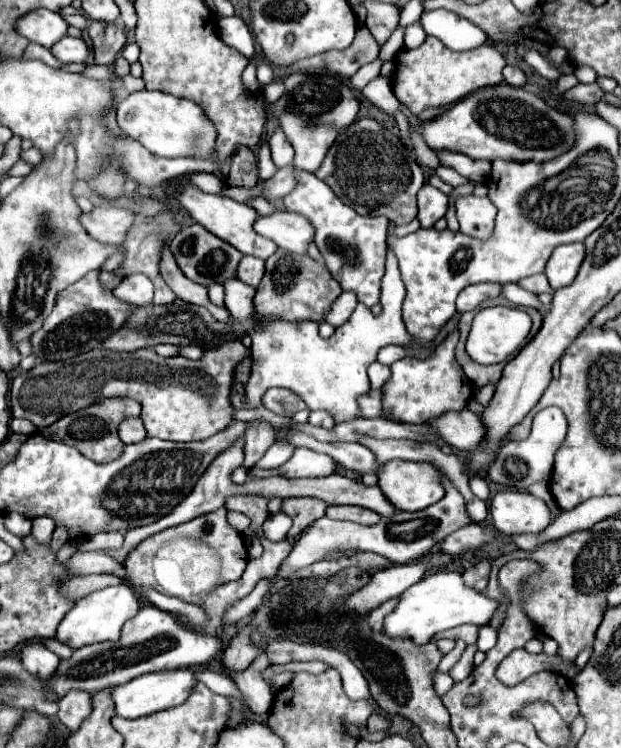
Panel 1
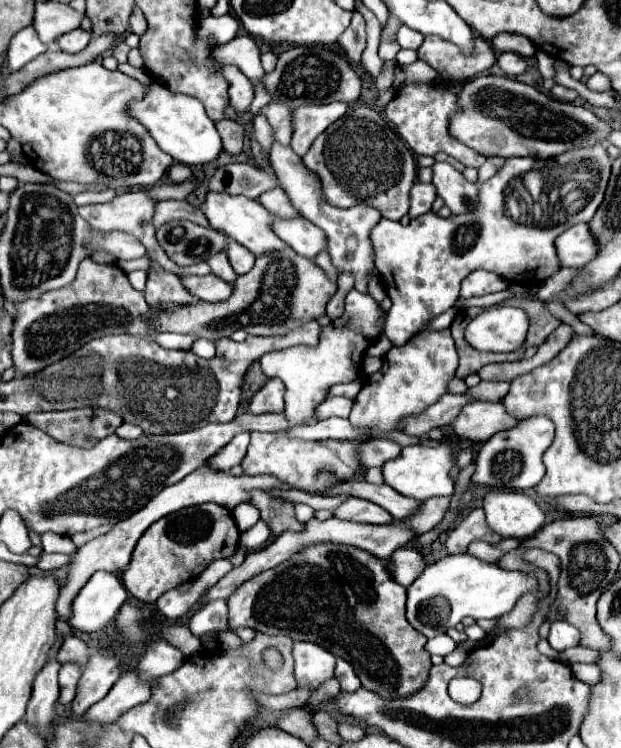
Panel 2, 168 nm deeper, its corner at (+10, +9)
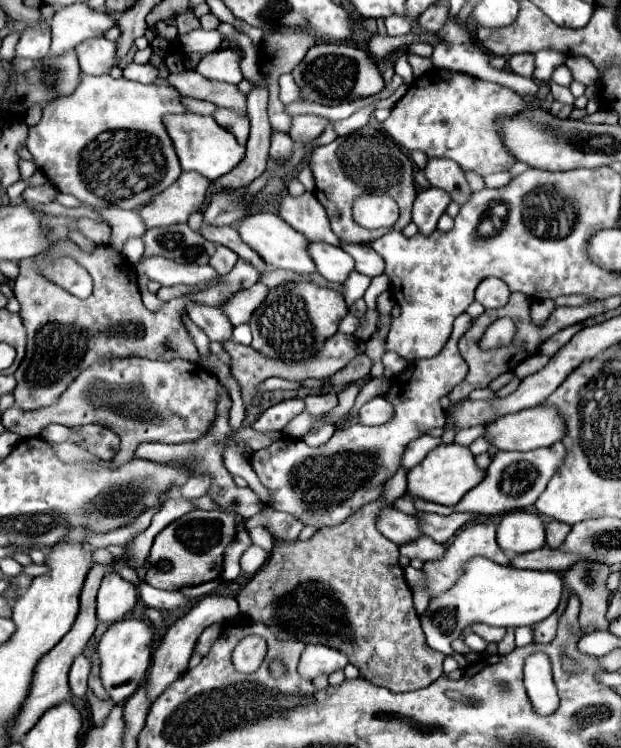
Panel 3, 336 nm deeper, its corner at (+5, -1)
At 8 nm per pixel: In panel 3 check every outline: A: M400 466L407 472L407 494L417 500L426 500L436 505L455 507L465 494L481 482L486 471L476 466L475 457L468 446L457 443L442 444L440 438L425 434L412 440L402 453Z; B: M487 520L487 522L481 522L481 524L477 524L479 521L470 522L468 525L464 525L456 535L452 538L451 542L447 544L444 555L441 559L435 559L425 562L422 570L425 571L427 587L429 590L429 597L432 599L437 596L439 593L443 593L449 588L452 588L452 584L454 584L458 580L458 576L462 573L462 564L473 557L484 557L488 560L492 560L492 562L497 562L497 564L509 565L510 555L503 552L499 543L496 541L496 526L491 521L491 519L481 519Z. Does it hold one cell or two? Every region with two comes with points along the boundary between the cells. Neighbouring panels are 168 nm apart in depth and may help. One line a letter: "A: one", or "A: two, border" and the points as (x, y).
A: two, border (441, 444), (433, 447), (409, 470)
B: one

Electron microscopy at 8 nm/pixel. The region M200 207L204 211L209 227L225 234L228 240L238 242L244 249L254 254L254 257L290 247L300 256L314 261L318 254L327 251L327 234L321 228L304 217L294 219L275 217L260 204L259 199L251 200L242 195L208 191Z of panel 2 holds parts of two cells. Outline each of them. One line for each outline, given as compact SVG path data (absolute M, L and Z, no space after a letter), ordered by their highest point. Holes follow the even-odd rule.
M208 191L200 207L204 211L209 227L220 231L221 234L225 234L228 240L238 242L238 244L244 246L244 249L254 254L254 257L272 254L287 247L286 242L283 242L274 233L273 222L275 222L275 216L260 204L259 199L251 200L242 195Z
M275 217L274 233L297 254L313 260L327 251L327 234L307 218L282 219Z

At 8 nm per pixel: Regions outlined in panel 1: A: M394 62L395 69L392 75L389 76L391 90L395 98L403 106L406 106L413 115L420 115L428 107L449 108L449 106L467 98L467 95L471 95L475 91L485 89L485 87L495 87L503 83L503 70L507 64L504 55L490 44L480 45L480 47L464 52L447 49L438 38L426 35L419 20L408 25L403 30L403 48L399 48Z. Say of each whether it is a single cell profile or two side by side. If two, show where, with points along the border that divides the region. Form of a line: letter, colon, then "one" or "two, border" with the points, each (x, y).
A: two, border (427, 36), (416, 48), (403, 48)

